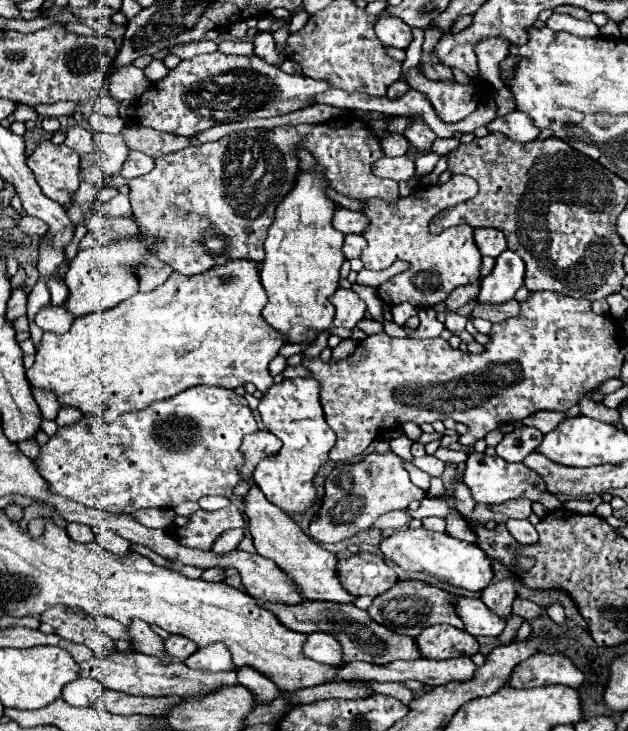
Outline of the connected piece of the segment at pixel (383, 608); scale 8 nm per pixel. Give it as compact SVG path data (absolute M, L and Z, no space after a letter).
M401 580L393 584L387 592L379 594L371 606L367 608L369 616L377 624L385 624L385 628L397 632L397 634L407 634L407 636L419 636L427 626L433 624L451 624L455 628L463 628L461 618L455 614L453 604L449 602L449 592L441 592L439 588L427 584L427 582L417 582L417 580Z

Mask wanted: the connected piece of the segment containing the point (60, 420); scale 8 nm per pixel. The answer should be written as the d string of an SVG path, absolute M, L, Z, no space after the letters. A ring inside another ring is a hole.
M61 408L59 414L57 414L57 426L69 426L69 424L75 424L79 420L79 416L83 416L77 408Z

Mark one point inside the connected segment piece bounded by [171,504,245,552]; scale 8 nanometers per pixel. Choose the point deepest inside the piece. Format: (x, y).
(204, 527)

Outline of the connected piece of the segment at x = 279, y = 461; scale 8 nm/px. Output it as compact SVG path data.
M293 378L273 384L273 388L263 394L259 414L263 424L283 440L283 448L277 456L263 460L255 468L255 484L263 490L269 502L273 502L285 514L305 514L317 500L313 478L329 460L329 450L335 444L335 432L325 422L319 402L319 382L313 378Z

